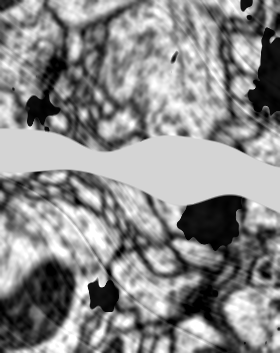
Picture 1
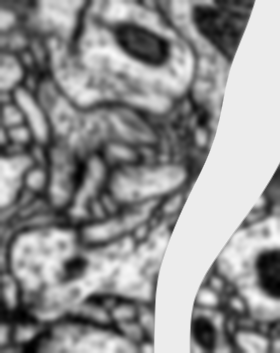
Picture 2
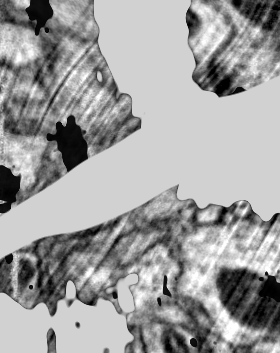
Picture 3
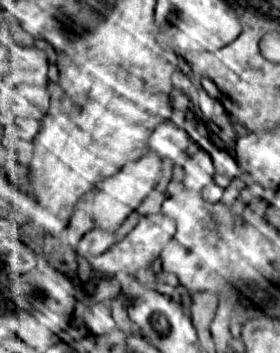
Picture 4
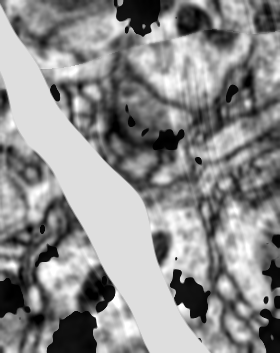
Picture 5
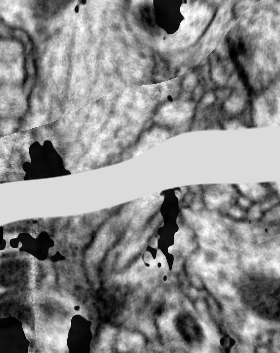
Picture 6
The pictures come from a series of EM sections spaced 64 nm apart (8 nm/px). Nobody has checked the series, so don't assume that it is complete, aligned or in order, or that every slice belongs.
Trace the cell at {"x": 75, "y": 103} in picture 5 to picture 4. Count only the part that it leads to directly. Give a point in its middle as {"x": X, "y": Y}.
{"x": 30, "y": 100}

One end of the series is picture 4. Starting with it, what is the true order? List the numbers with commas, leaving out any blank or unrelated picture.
4, 6, 1, 3, 2, 5

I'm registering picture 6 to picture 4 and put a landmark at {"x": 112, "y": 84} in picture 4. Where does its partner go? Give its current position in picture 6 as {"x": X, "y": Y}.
{"x": 86, "y": 65}

